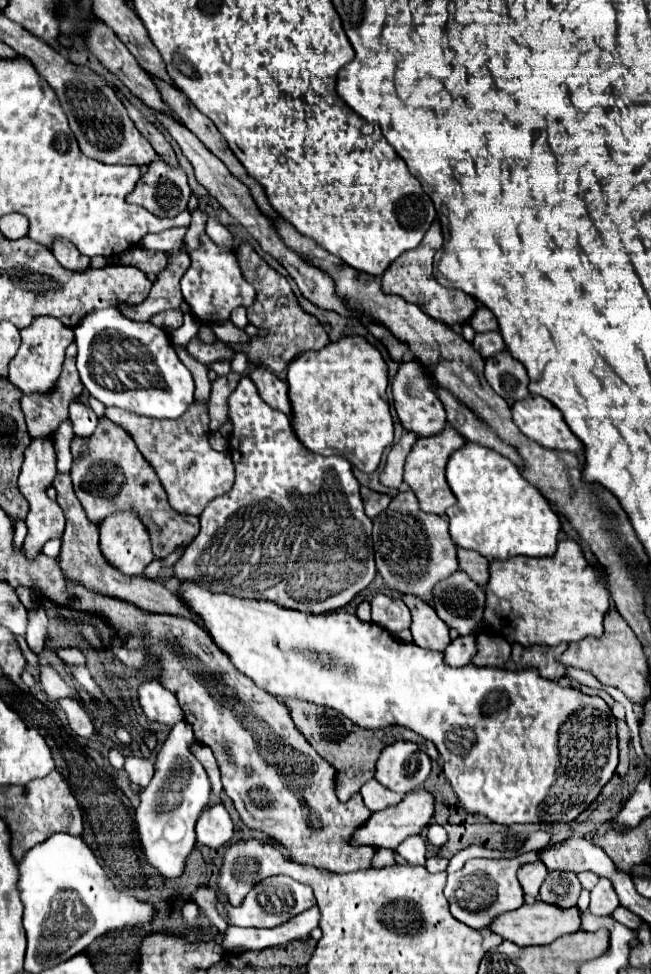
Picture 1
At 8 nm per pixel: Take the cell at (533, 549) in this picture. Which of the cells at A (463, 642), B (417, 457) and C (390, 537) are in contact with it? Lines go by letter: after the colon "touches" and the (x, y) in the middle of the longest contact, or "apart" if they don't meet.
A: apart
B: touches (446, 478)
C: touches (449, 532)

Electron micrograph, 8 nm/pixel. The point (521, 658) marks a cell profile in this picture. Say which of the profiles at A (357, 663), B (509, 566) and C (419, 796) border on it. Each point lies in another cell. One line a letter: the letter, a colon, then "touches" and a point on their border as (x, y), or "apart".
A: touches (539, 673)
B: touches (537, 643)
C: apart

